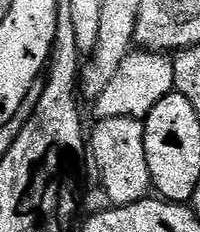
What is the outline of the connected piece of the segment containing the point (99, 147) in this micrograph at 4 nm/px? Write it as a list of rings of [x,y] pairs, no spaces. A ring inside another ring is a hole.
[[[111,117],[99,120],[90,133],[90,153],[100,173],[100,185],[115,208],[132,206],[145,200],[151,192],[152,176],[146,161],[144,124],[139,118]]]

